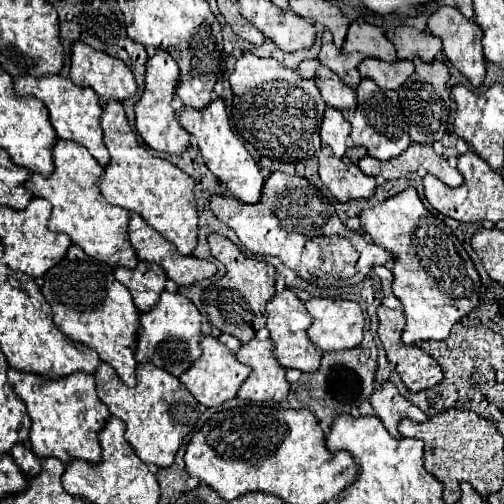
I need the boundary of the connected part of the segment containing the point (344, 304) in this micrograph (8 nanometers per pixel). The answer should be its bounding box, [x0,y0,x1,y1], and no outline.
[305,299,365,351]

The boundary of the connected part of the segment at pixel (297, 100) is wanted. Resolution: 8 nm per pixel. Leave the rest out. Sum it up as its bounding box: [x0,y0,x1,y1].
[229,51,327,163]

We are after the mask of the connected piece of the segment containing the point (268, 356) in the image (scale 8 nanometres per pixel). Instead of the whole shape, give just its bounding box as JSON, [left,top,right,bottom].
[237,339,289,403]

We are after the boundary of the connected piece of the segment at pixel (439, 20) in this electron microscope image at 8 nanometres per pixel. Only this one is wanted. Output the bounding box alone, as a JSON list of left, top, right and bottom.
[429,7,485,87]

